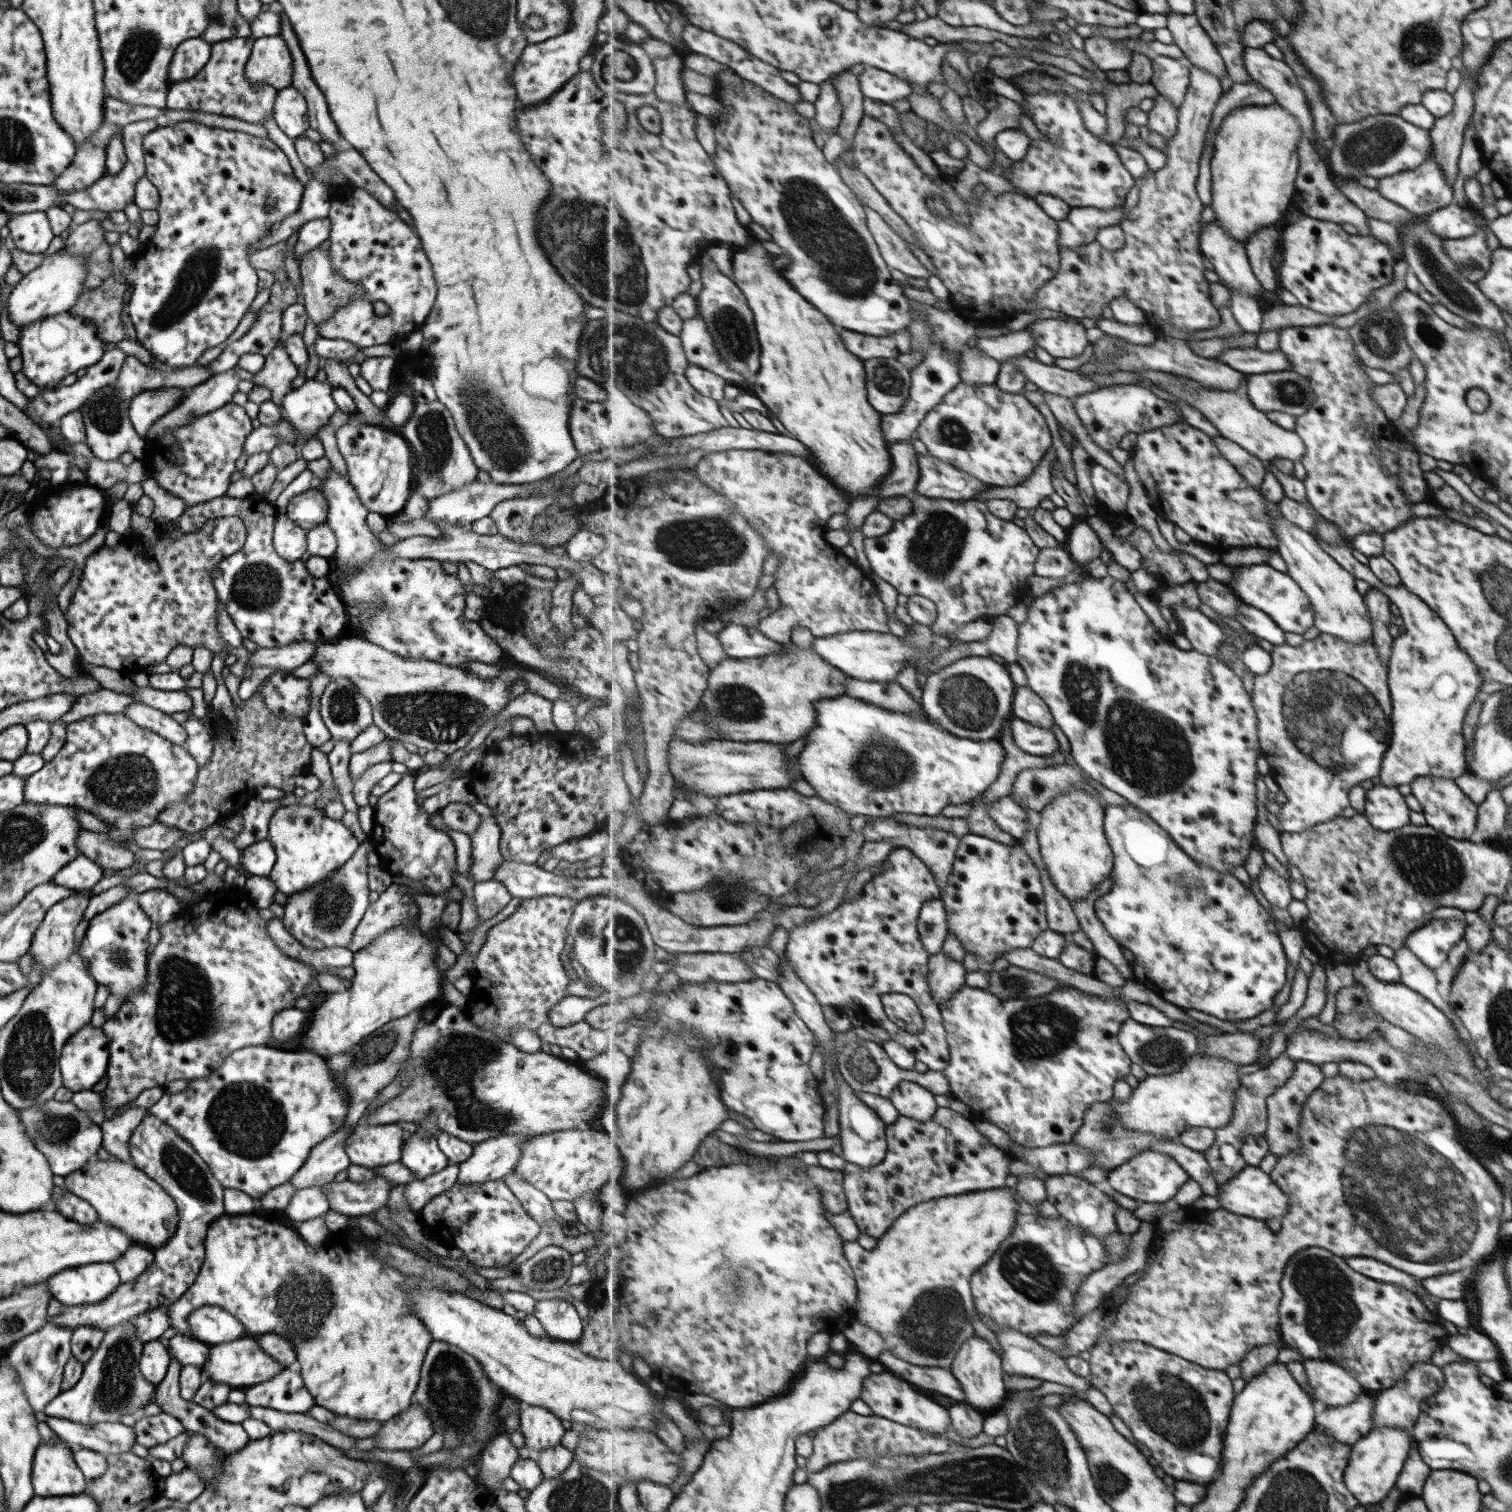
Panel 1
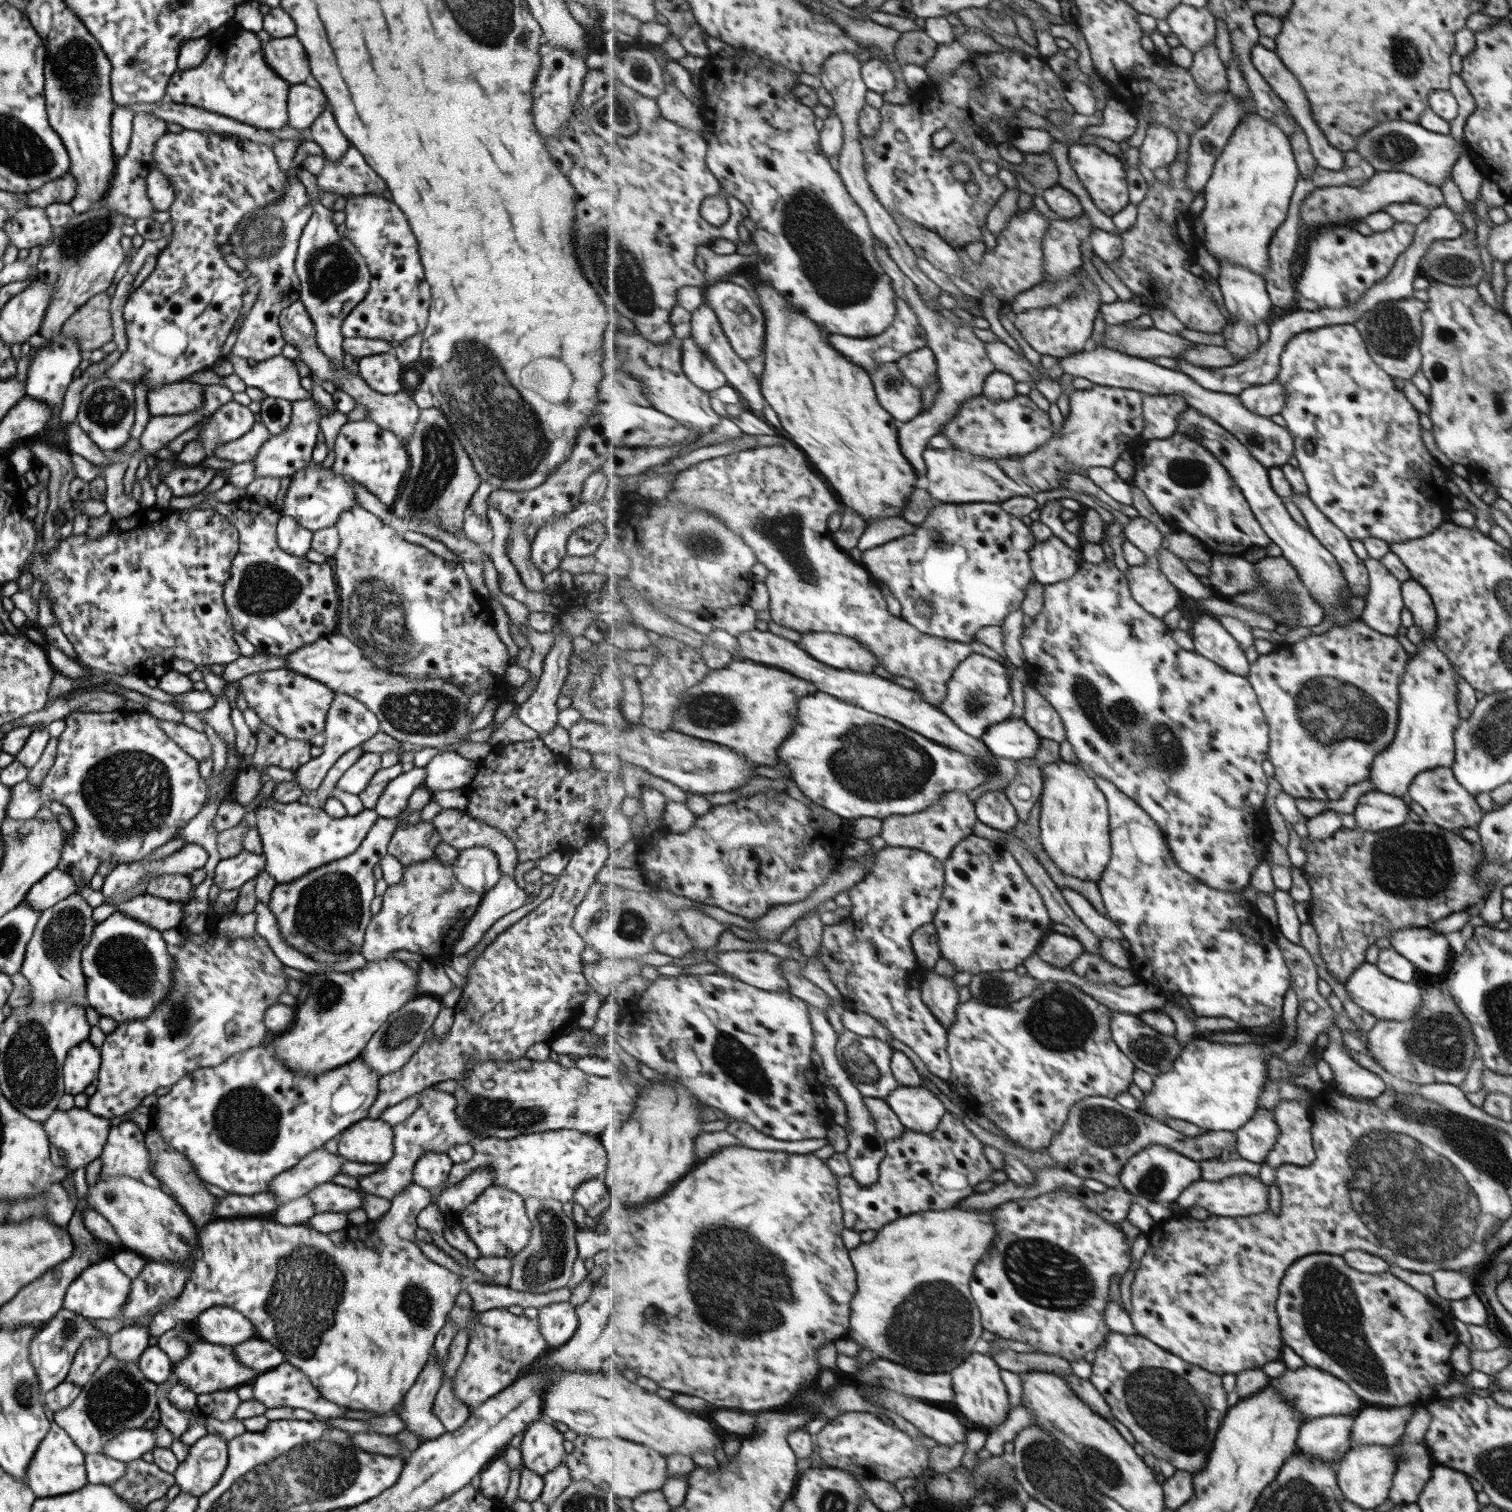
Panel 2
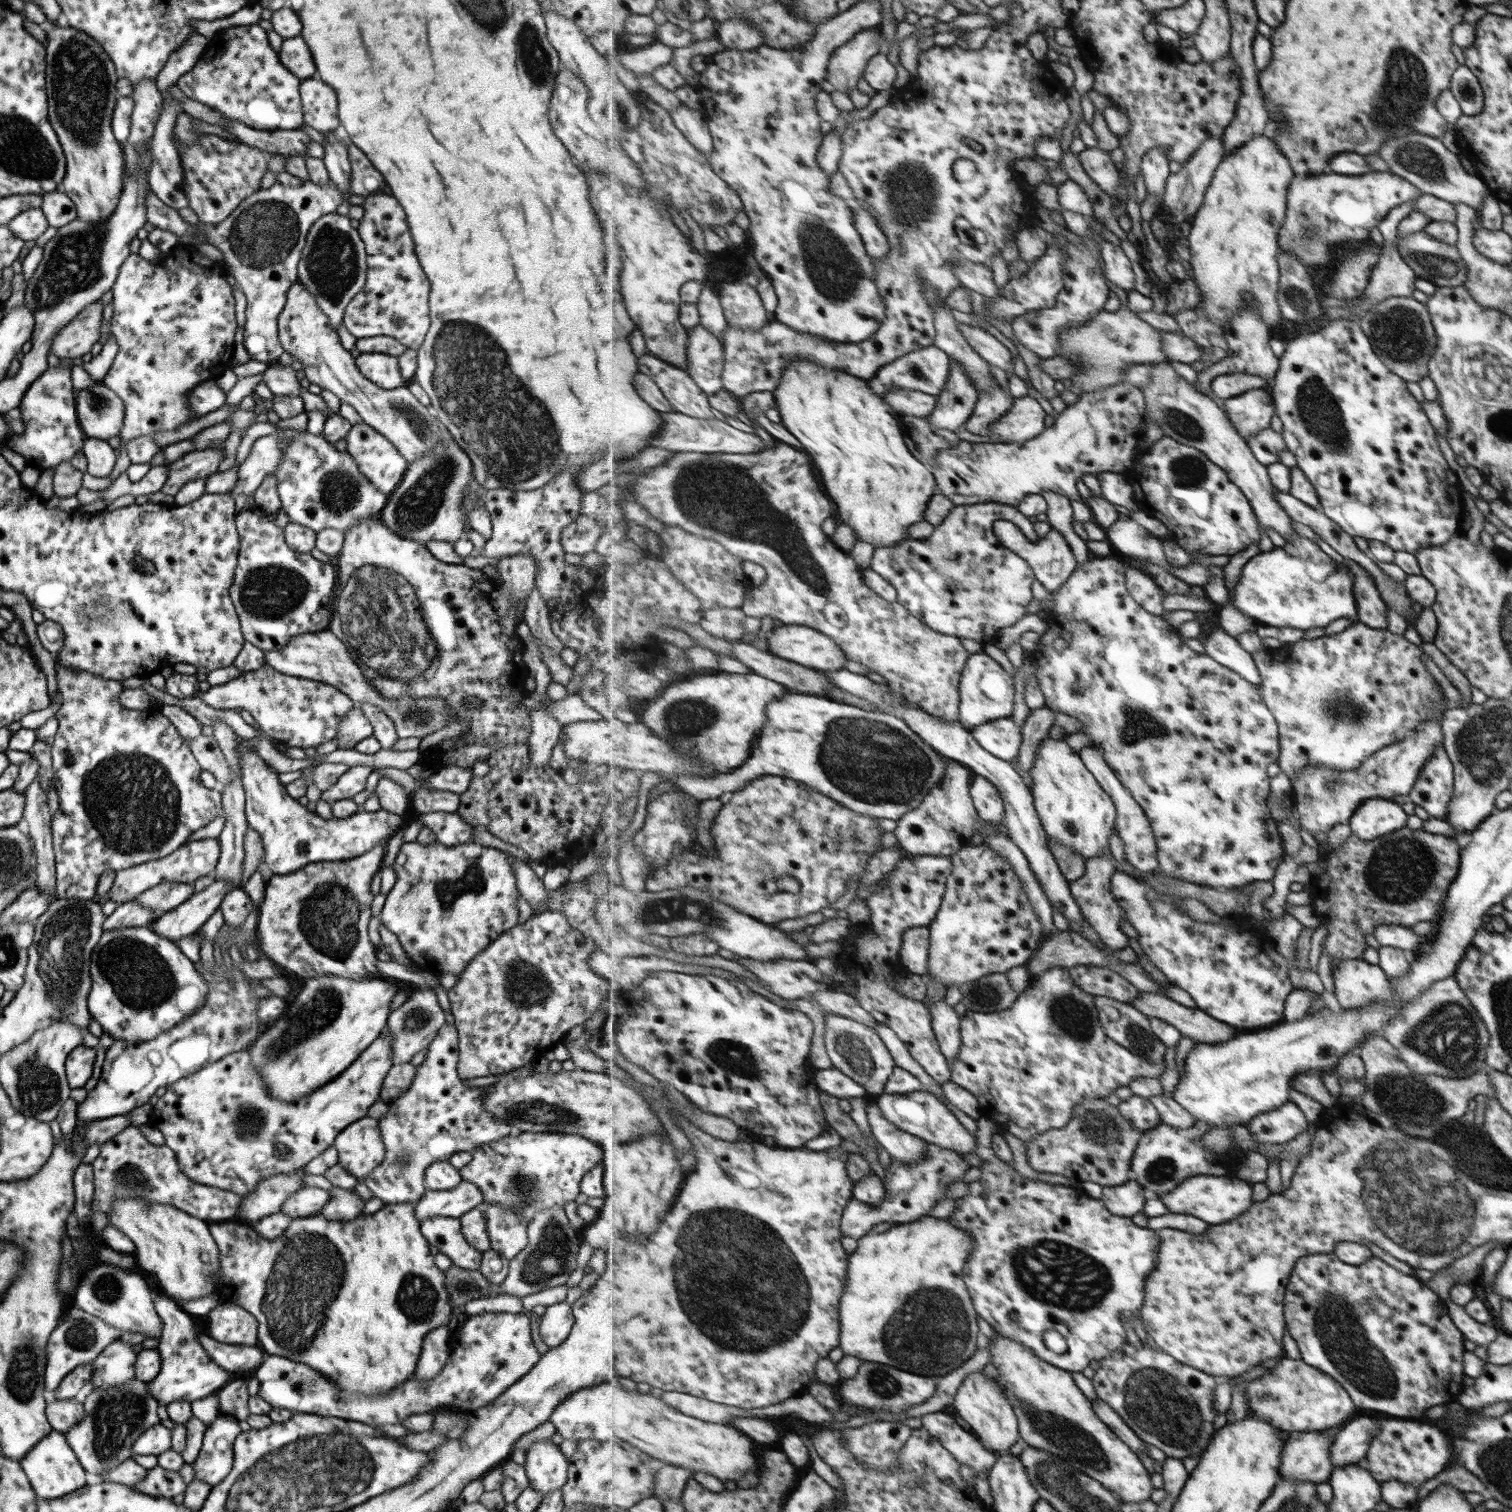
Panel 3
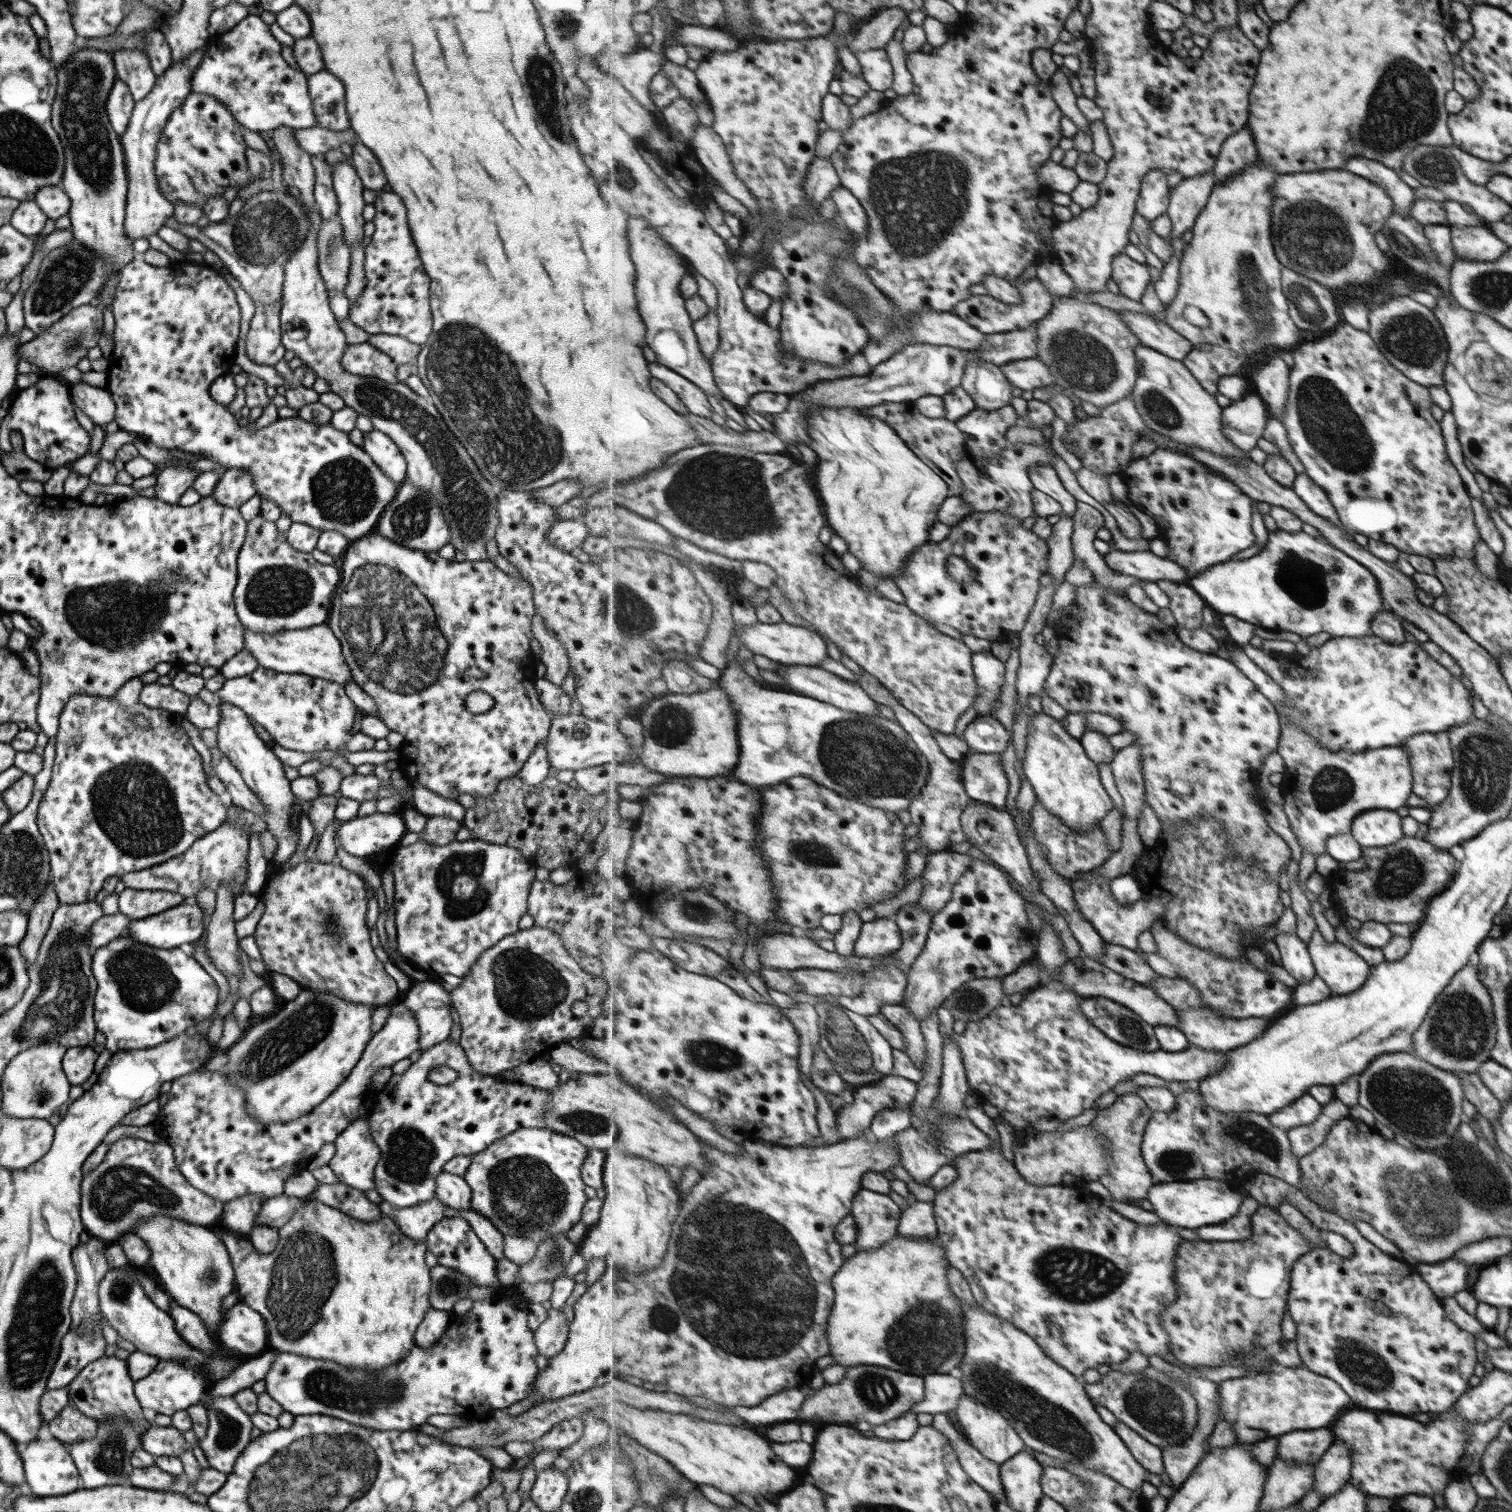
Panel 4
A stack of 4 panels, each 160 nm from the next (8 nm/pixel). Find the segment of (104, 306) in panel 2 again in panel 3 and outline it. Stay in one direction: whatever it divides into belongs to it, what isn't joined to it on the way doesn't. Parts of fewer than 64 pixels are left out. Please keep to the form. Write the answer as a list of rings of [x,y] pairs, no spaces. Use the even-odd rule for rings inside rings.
[[[97,300],[82,308],[73,320],[55,333],[48,353],[59,359],[72,359],[89,352],[91,345],[99,338],[102,307],[101,301]]]

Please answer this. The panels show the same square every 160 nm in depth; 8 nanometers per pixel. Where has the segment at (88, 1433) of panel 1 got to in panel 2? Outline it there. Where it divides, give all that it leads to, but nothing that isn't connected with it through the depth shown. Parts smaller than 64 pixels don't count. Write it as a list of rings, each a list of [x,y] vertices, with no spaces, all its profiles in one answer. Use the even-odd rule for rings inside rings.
[[[135,1428],[113,1435],[112,1439],[104,1444],[102,1454],[121,1462],[129,1462],[140,1458],[145,1452],[151,1452],[155,1447],[153,1432]]]

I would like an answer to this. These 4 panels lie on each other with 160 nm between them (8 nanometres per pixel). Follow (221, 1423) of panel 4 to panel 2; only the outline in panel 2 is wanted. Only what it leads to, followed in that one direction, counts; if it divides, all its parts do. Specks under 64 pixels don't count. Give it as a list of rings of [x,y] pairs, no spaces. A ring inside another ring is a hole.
[[[206,1434],[188,1448],[188,1455],[178,1463],[175,1472],[172,1472],[174,1484],[178,1486],[179,1493],[199,1498],[215,1486],[223,1474],[226,1464],[226,1440],[219,1434]]]

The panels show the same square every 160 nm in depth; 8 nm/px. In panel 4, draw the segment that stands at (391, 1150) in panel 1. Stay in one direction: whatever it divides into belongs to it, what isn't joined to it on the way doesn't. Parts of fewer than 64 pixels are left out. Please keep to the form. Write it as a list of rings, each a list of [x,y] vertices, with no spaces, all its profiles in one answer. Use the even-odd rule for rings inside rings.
[[[366,1115],[353,1120],[333,1141],[335,1155],[328,1162],[339,1183],[360,1191],[374,1188],[374,1166],[381,1154],[371,1140]]]

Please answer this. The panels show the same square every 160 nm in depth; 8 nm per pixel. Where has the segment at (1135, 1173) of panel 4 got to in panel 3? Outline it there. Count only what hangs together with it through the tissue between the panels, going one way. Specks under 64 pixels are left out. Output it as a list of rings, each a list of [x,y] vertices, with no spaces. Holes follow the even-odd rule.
[[[1132,1095],[1118,1104],[1118,1110],[1137,1130],[1150,1130],[1162,1122],[1161,1115],[1150,1099]],[[1132,1177],[1119,1186],[1103,1187],[1101,1200],[1113,1214],[1131,1218],[1143,1212],[1149,1197],[1146,1188]]]

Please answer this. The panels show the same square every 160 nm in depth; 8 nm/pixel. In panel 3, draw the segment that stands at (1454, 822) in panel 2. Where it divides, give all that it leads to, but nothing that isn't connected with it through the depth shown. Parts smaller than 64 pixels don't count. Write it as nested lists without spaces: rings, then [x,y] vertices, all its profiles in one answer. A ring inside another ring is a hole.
[[[1439,745],[1433,757],[1422,766],[1409,792],[1410,801],[1421,806],[1428,816],[1444,820],[1452,794],[1452,764],[1446,750]]]

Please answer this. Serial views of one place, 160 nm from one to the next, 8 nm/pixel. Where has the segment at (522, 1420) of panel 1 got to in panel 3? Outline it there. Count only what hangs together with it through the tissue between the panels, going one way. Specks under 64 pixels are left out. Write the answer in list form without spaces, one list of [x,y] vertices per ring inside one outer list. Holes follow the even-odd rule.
[[[551,1439],[531,1443],[524,1455],[524,1473],[531,1489],[544,1496],[563,1487],[568,1459]]]

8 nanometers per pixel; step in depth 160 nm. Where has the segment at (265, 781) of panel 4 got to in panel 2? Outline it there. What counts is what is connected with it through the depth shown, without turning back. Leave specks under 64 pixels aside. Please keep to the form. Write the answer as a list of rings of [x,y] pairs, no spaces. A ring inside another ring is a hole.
[[[271,796],[252,811],[262,844],[264,870],[276,884],[293,882],[318,866],[345,858],[359,846],[378,817],[373,809],[364,808],[355,816],[331,818],[315,806],[275,802]]]

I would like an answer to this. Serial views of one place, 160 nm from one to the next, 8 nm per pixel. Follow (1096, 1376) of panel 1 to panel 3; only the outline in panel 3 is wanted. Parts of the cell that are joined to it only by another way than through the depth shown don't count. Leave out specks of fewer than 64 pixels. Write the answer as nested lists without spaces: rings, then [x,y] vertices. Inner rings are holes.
[[[1126,1343],[1123,1349],[1099,1362],[1100,1366],[1092,1378],[1095,1392],[1099,1399],[1116,1410],[1137,1436],[1159,1448],[1165,1455],[1177,1460],[1201,1456],[1217,1432],[1214,1420],[1217,1420],[1219,1410],[1217,1406],[1214,1408],[1214,1400],[1218,1393],[1219,1379],[1186,1363],[1178,1362],[1174,1356],[1159,1349],[1153,1350],[1151,1346],[1143,1343],[1140,1350],[1136,1350]]]

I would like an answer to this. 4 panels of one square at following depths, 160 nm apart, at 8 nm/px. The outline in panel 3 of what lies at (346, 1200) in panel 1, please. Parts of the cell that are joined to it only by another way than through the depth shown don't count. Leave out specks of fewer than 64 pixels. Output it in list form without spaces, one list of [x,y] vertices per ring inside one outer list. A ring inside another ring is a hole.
[[[303,1186],[285,1200],[278,1212],[293,1219],[303,1218],[319,1213],[327,1201],[327,1190],[314,1186]]]

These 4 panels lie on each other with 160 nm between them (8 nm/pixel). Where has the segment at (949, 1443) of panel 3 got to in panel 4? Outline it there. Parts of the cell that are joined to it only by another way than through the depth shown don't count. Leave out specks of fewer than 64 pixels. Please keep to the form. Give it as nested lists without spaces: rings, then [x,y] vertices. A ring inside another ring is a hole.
[[[947,1414],[933,1416],[932,1426],[951,1440],[967,1474],[970,1474],[979,1486],[994,1494],[999,1502],[1007,1502],[1002,1481],[1002,1465],[987,1458],[977,1446],[967,1440],[966,1436],[962,1437]]]

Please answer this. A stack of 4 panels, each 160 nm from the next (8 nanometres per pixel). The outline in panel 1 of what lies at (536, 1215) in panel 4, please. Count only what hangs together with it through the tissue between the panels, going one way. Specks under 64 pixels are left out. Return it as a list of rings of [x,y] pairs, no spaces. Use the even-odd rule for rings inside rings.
[[[589,1126],[532,1135],[522,1144],[521,1158],[511,1172],[540,1190],[550,1201],[572,1202],[578,1196],[597,1193],[603,1185],[617,1182],[625,1169],[617,1138],[615,1146],[611,1146],[611,1138],[605,1138],[605,1134],[608,1133],[597,1126]],[[449,1164],[439,1172],[422,1178],[413,1178],[411,1182],[404,1185],[404,1195],[409,1208],[415,1211],[421,1210],[434,1196],[441,1194],[444,1190],[449,1190],[456,1183],[458,1175],[457,1164]]]

